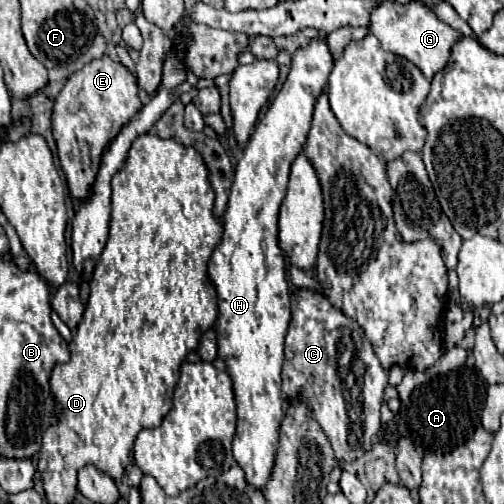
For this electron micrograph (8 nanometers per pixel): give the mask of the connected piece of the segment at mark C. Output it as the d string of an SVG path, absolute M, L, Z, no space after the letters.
M296 289L284 345L282 393L288 401L300 395L308 397L308 407L328 435L338 461L352 463L370 451L372 437L380 431L380 405L386 385L388 371L378 363L362 327L342 315L326 295Z

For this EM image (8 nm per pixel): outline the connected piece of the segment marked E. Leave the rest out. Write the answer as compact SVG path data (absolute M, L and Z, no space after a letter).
M108 55L92 59L80 71L68 77L52 109L52 133L56 139L62 171L68 179L74 199L86 199L90 195L90 187L106 145L140 109L142 101L138 97L136 77L130 69L118 61L112 61Z

